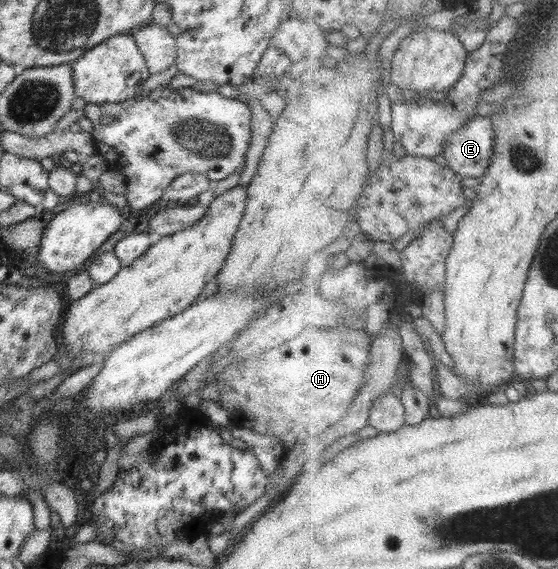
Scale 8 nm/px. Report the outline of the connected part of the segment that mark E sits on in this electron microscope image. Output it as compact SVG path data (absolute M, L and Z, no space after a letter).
M477 117L447 139L443 154L446 164L462 178L481 178L490 169L495 141L493 119Z

